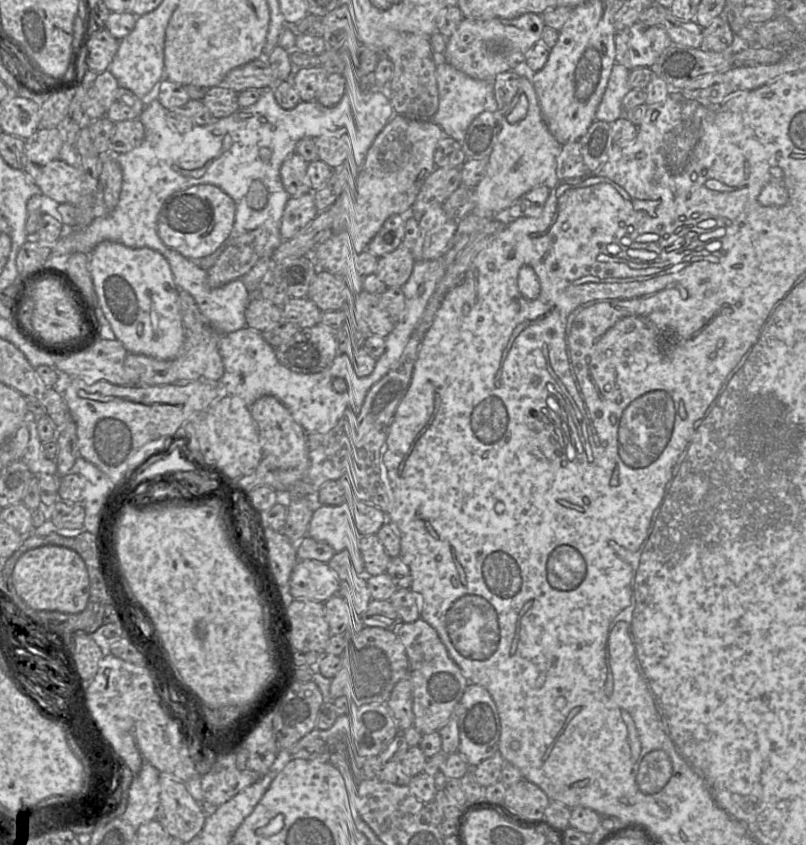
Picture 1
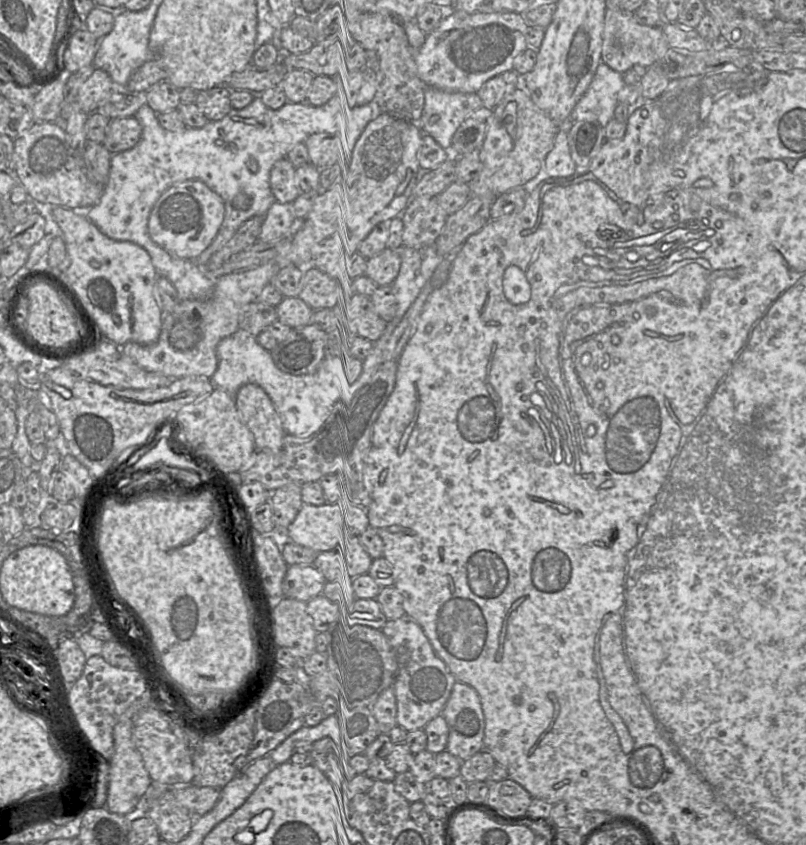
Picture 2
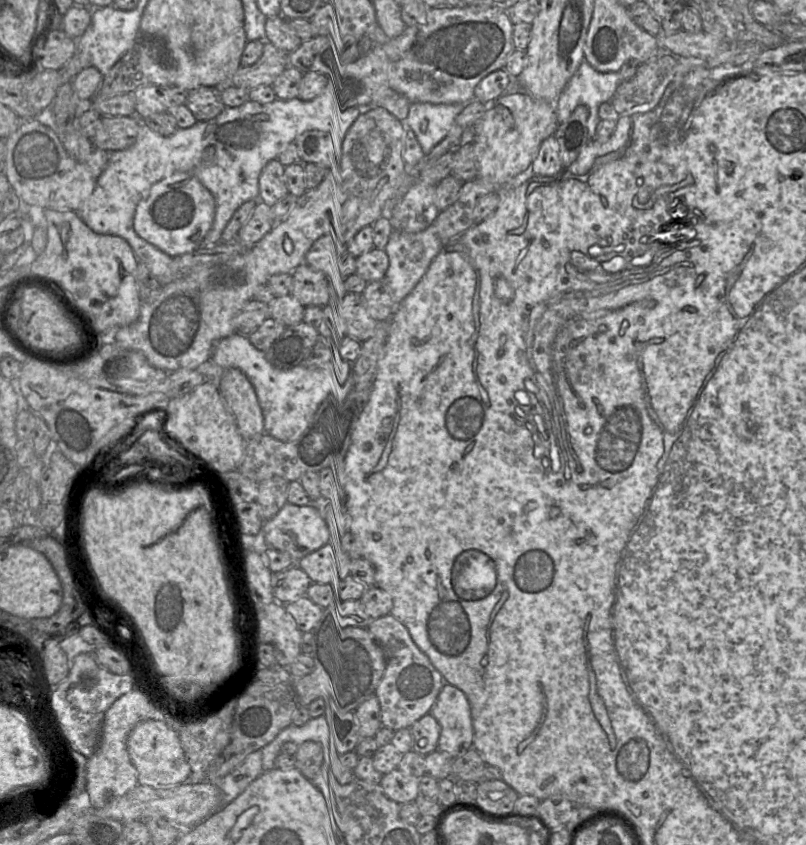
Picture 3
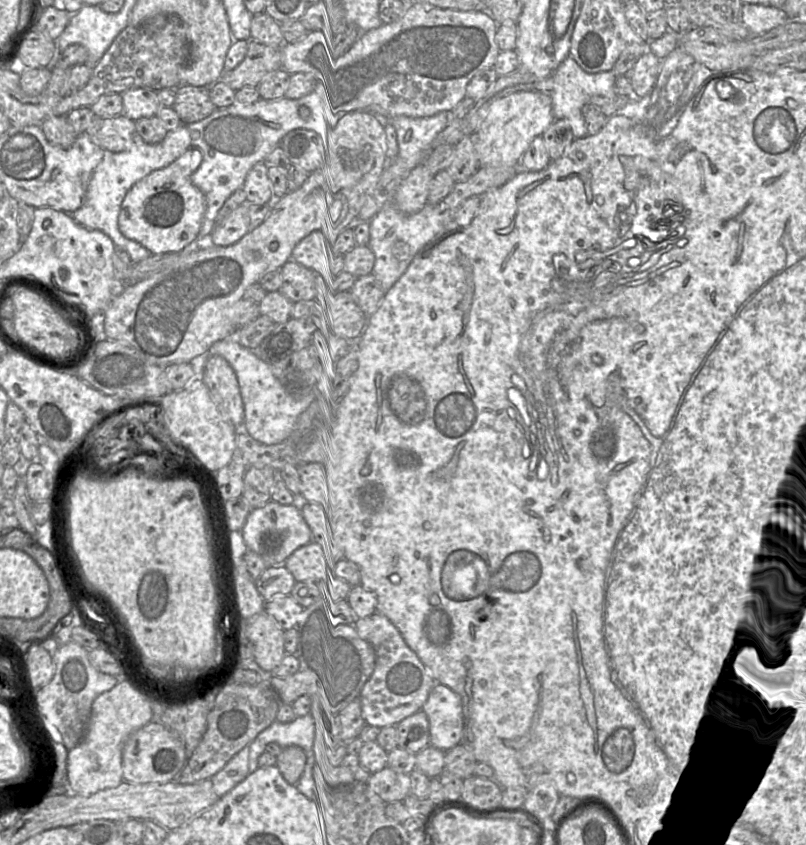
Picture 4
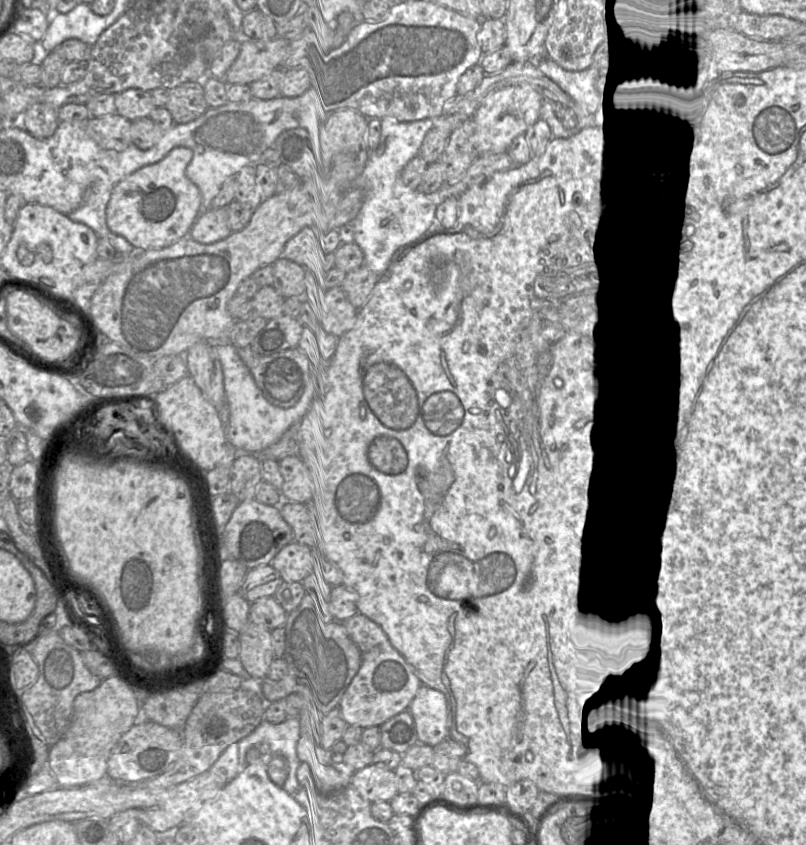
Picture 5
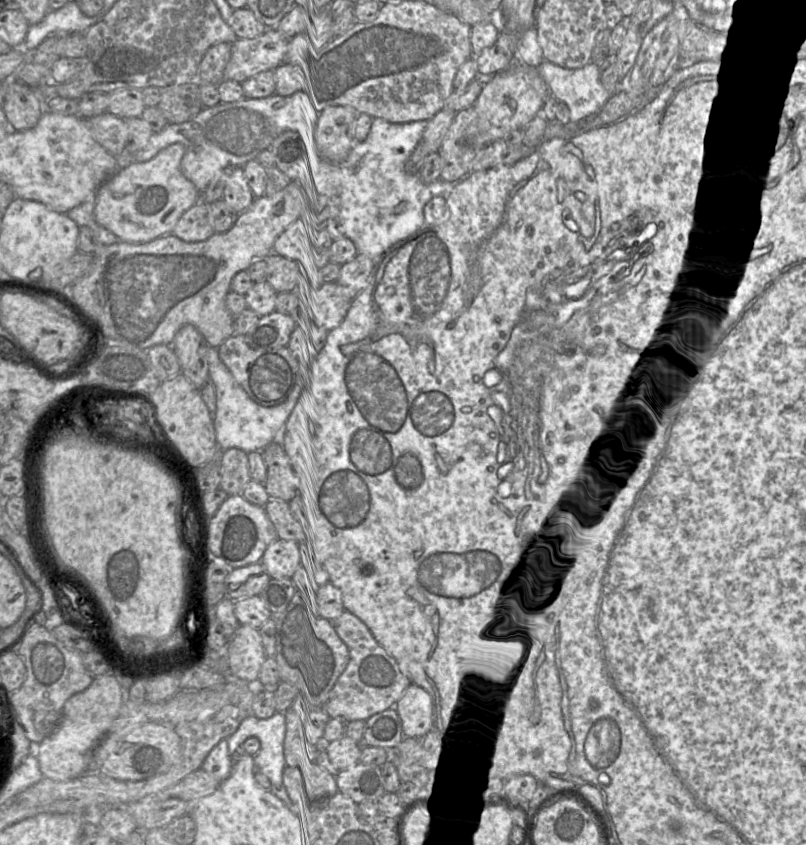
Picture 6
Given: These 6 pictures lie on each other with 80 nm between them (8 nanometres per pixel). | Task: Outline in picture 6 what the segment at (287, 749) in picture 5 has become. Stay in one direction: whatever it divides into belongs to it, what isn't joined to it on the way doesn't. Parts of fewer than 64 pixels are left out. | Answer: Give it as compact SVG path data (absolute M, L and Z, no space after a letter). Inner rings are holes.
M276 713L270 718L247 717L236 732L227 740L232 757L238 751L242 755L242 744L248 738L257 738L260 749L253 756L256 781L273 793L274 787L281 787L283 772L286 768L284 759L284 739L286 734L285 714ZM272 774L273 785L266 777Z

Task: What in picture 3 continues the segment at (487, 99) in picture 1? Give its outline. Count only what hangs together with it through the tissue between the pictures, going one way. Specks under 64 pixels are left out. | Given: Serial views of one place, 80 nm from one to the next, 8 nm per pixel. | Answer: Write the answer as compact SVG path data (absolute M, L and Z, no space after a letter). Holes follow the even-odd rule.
M413 103L410 106L407 118L401 120L401 122L415 133L423 151L428 153L447 136L463 107L464 104Z

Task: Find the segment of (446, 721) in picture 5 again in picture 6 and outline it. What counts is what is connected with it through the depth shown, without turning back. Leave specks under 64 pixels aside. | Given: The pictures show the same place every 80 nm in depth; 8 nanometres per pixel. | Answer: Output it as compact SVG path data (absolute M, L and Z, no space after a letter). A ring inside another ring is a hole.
M410 684L394 706L406 737L421 737L437 731L437 713L431 695Z

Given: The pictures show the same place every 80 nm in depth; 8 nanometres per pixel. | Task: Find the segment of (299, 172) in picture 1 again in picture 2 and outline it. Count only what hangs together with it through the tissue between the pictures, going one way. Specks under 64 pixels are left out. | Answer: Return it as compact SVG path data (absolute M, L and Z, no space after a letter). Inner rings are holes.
M286 158L278 160L270 171L271 191L278 203L292 203L300 195L296 167Z

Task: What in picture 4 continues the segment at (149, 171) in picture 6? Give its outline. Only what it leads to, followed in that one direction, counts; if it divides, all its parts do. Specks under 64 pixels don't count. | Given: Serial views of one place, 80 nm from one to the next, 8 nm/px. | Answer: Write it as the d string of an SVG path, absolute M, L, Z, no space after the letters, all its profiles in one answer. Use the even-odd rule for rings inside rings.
M192 148L167 167L152 171L136 182L121 204L118 216L120 232L156 255L180 252L191 244L198 244L206 199L203 192L192 183L191 175L201 161L201 151Z

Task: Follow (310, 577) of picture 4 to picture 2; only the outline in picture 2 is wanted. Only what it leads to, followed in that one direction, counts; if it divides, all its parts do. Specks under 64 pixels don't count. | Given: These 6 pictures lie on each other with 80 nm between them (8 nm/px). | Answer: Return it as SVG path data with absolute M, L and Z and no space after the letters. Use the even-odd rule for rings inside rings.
M335 549L320 552L313 565L324 575L326 581L335 582L340 585L343 591L343 597L347 601L348 615L349 607L357 598L352 585L353 578L348 573L348 567L343 555Z

